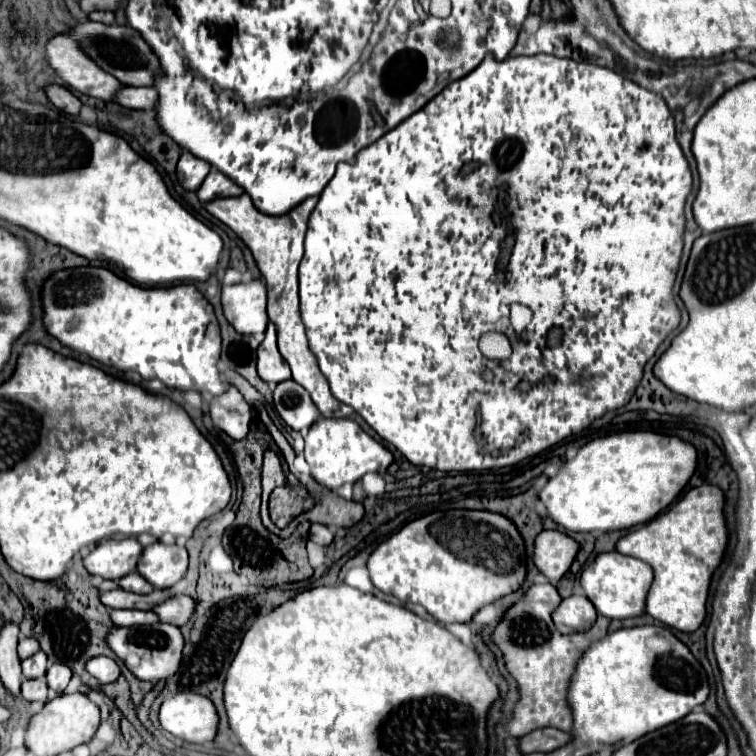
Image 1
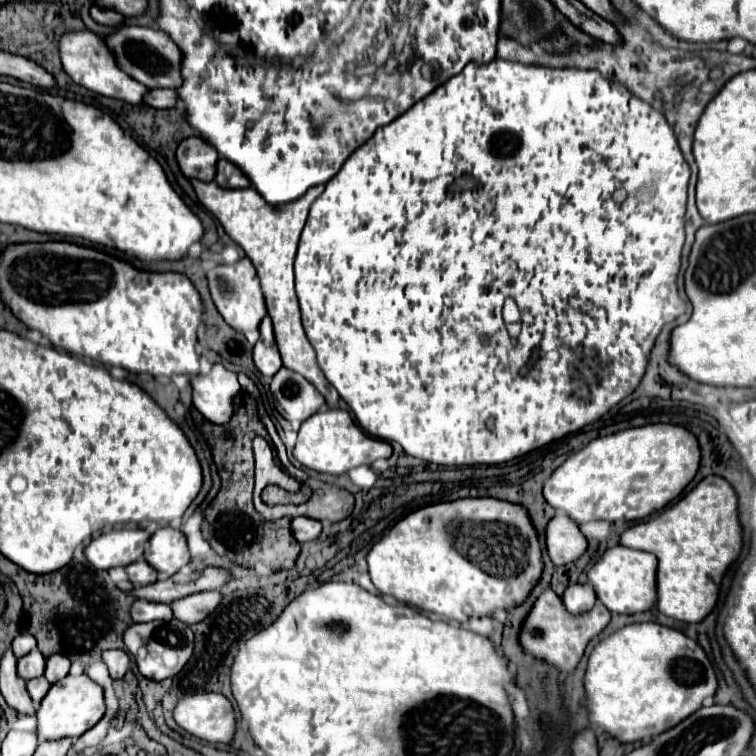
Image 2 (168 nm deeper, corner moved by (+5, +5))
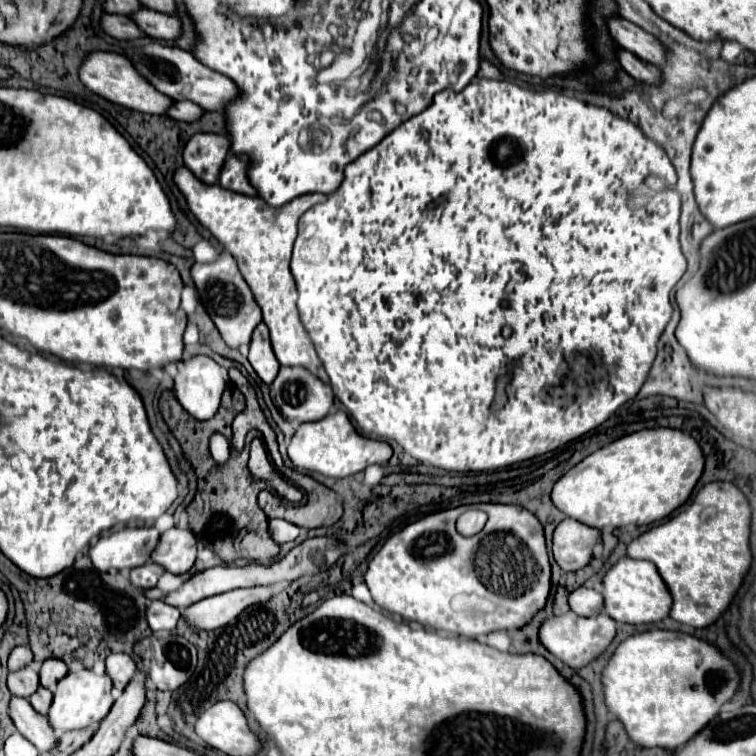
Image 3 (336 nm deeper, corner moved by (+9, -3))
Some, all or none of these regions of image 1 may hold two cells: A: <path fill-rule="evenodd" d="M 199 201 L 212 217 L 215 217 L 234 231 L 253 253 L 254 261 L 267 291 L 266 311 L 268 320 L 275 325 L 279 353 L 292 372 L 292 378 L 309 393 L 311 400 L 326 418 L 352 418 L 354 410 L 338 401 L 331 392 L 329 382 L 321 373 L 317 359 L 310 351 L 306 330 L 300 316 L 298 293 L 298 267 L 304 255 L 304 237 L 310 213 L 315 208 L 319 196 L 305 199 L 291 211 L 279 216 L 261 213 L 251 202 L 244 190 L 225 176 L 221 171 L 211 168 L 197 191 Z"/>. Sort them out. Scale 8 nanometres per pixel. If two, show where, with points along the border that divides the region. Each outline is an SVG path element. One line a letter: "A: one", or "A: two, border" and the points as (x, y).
A: two, border (243, 191), (236, 196), (214, 198), (204, 206)

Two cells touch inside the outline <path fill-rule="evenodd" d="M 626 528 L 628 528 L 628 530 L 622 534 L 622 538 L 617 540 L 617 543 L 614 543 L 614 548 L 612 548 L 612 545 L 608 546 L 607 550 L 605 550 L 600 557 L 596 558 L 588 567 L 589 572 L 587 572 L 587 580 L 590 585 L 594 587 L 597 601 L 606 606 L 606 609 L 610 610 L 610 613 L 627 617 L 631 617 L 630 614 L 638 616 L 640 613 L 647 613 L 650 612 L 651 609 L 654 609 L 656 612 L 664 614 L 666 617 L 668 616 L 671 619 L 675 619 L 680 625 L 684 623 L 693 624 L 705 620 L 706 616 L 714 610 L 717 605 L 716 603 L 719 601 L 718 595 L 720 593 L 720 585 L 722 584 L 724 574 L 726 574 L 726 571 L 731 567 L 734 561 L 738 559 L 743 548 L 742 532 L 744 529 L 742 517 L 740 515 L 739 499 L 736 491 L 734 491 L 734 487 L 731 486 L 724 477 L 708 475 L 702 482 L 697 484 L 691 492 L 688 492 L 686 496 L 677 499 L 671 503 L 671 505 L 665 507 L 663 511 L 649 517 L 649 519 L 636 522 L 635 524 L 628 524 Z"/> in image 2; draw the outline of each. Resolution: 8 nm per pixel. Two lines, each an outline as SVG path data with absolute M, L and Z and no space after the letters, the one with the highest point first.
M708 475L697 484L697 486L691 491L673 503L671 505L665 507L663 511L649 517L649 519L645 519L640 522L636 522L635 524L628 524L626 526L628 530L622 534L622 538L617 540L617 544L633 548L633 550L640 550L644 552L648 552L655 555L655 558L658 559L658 568L657 568L657 575L656 575L656 612L664 614L666 617L675 619L678 624L693 624L701 622L702 620L706 619L717 605L716 603L719 601L718 595L720 593L720 585L722 584L722 579L724 578L724 574L726 571L731 567L731 565L738 559L740 553L742 552L742 532L743 532L743 525L742 525L742 517L740 515L740 505L739 499L737 496L736 491L734 491L734 487L731 486L729 482L724 479L724 477L720 477L717 475Z
M614 543L588 567L587 580L594 587L597 601L601 602L610 613L631 617L640 613L656 610L656 575L658 559L654 554L633 550Z

